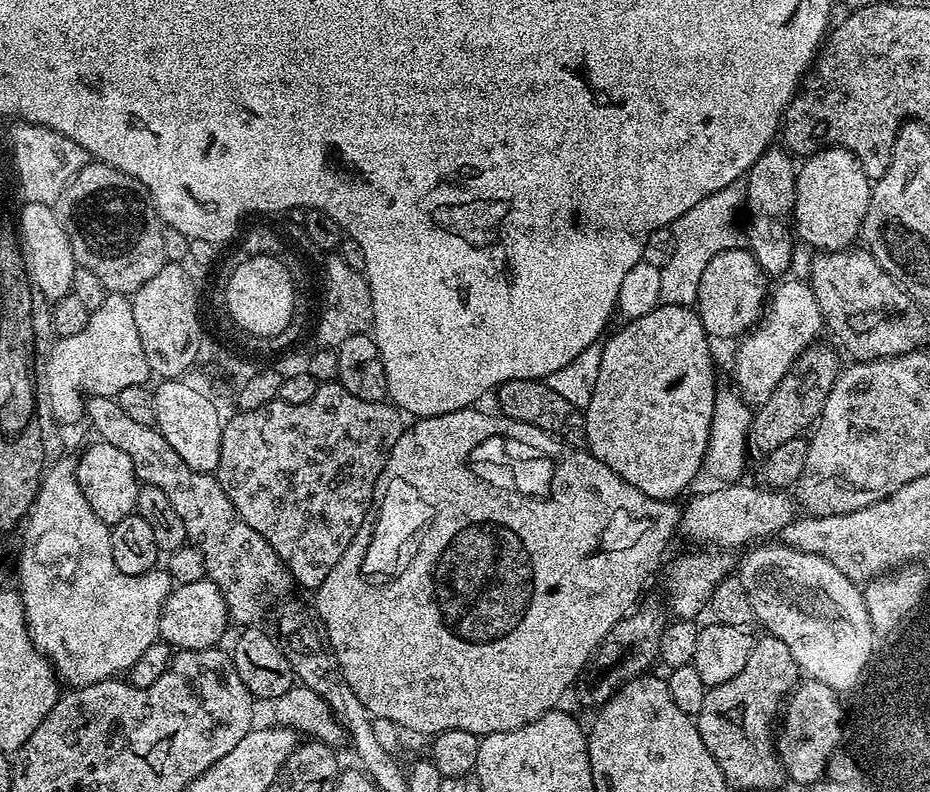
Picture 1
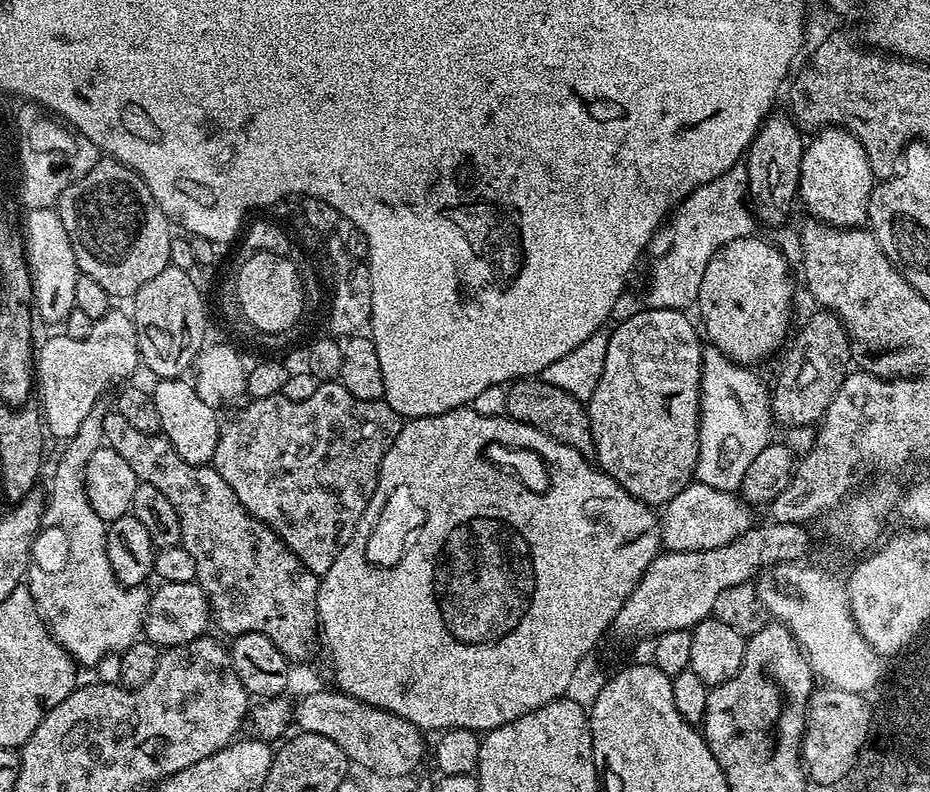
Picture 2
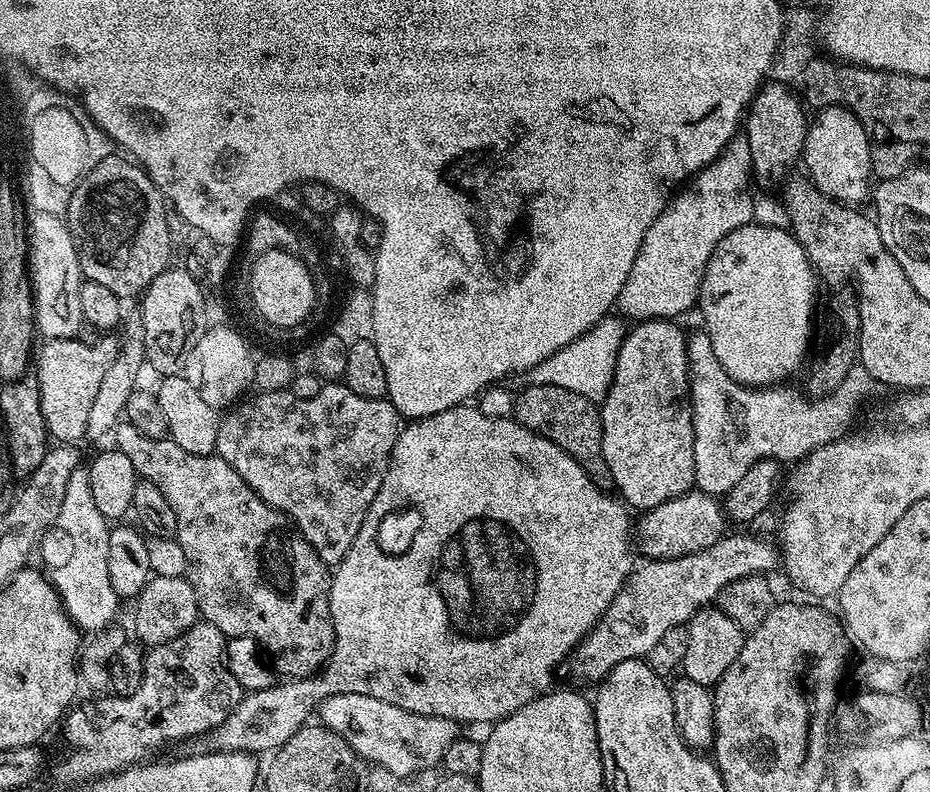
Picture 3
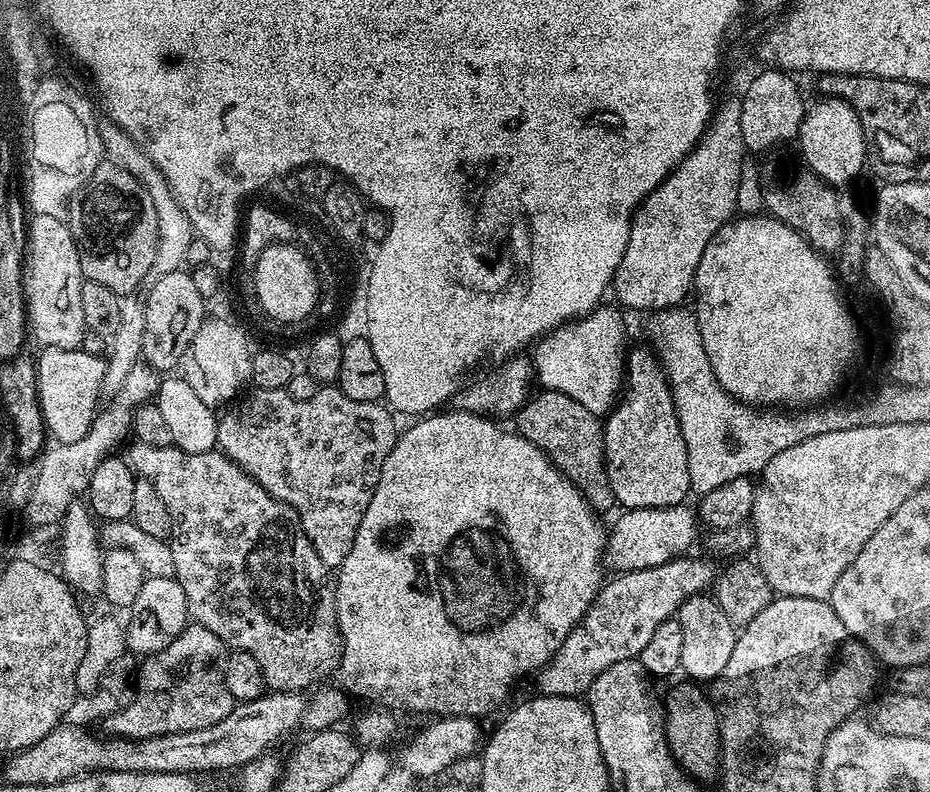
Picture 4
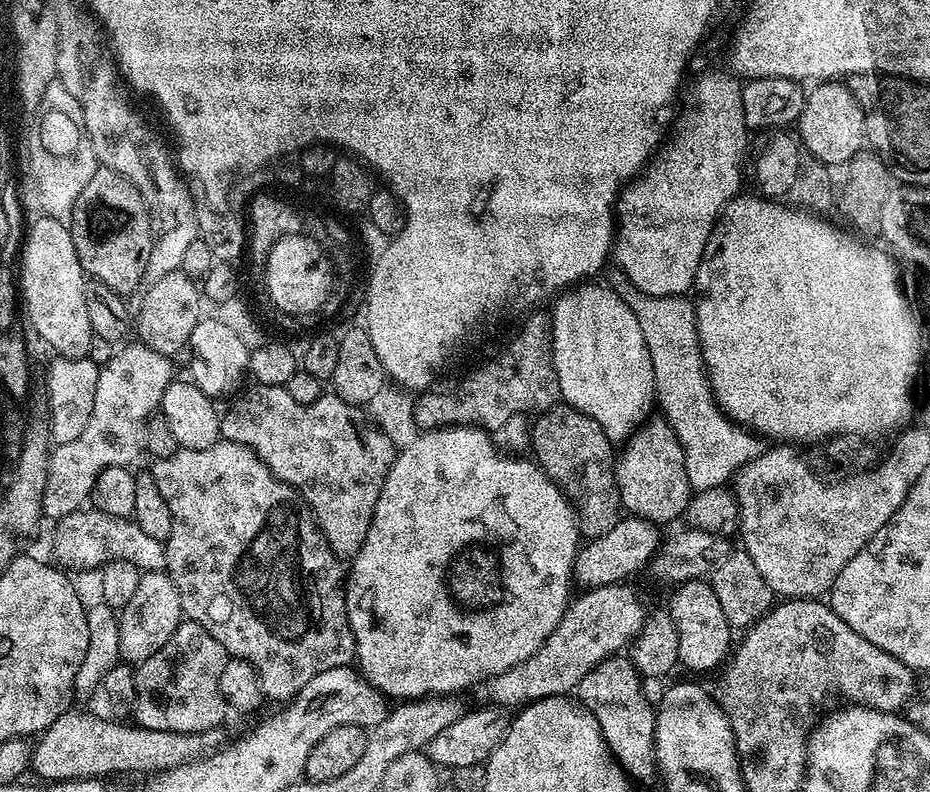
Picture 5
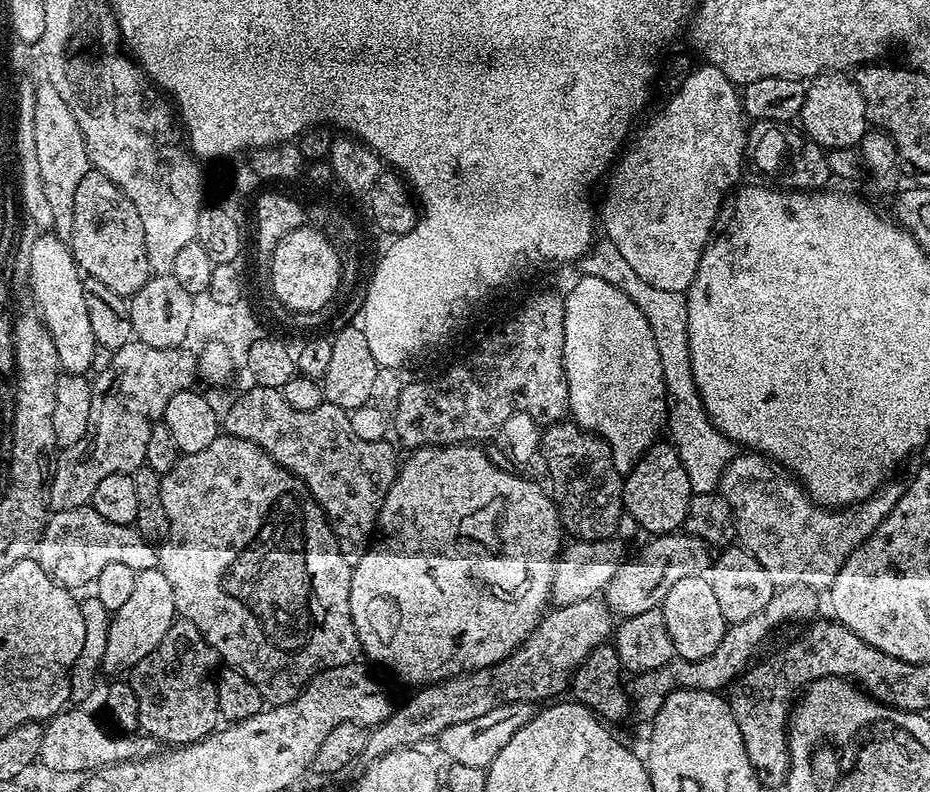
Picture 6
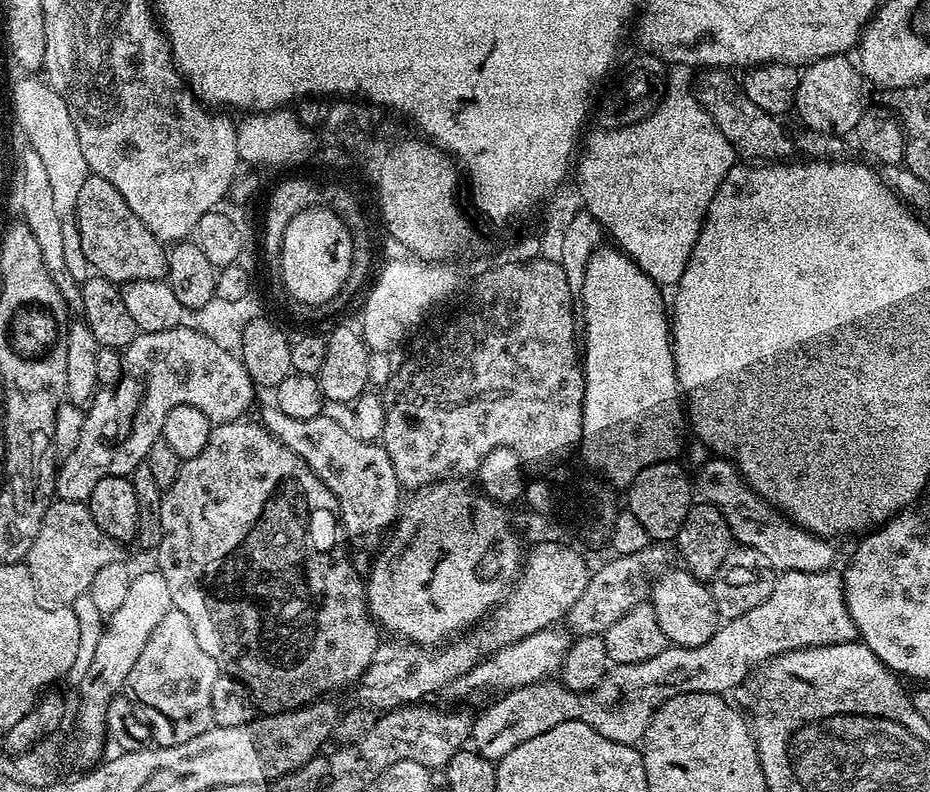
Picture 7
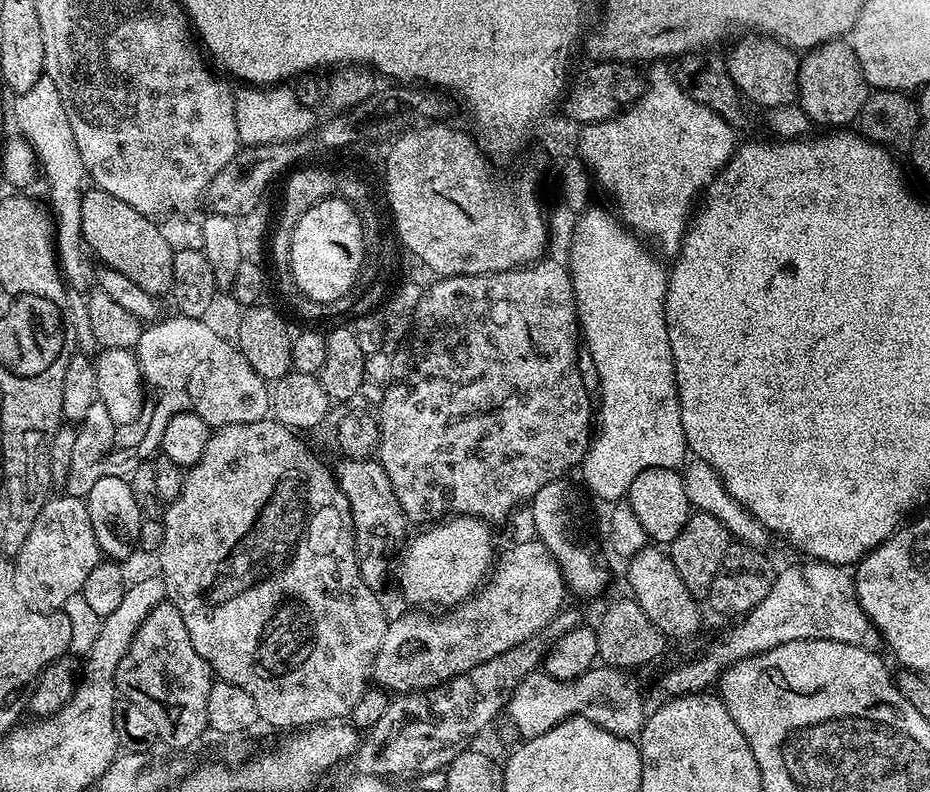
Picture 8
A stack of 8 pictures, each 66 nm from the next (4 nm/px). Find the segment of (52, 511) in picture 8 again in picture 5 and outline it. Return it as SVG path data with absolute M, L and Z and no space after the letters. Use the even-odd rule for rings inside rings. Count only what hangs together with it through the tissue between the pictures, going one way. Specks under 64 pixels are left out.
M79 510L66 517L55 521L56 533L52 536L52 552L56 555L55 563L61 569L73 570L72 568L93 568L99 570L108 563L109 560L125 560L134 562L141 573L163 572L168 567L168 549L165 541L158 538L150 538L150 534L145 534L142 526L136 524L135 519L126 516L111 516L105 512L95 510Z

